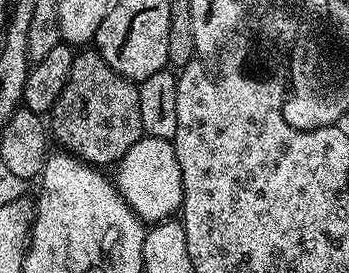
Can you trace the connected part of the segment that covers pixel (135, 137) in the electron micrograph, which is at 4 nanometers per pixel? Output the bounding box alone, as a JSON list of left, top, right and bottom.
[50,50,145,166]

